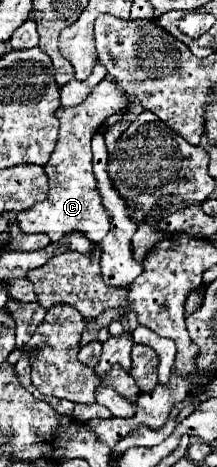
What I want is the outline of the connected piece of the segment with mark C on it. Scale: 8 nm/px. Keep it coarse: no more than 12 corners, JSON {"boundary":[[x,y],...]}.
{"boundary":[[104,78],[58,108],[44,166],[48,198],[18,214],[52,242],[78,230],[100,242],[110,216],[92,172],[90,138],[126,98]]}

